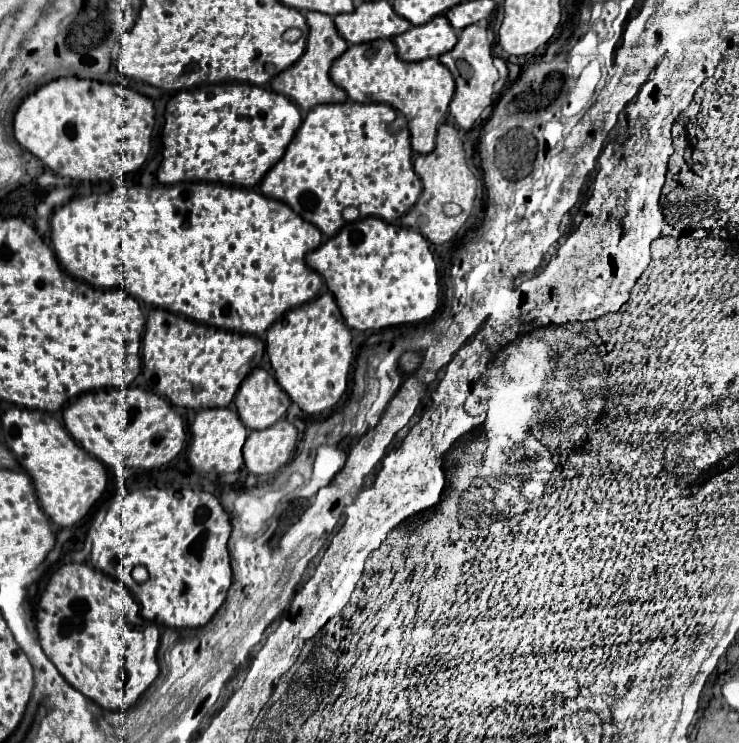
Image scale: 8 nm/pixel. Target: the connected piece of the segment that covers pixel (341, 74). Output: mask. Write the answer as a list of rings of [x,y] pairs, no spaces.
[[[378,40],[350,46],[332,64],[330,78],[336,86],[344,88],[354,102],[386,102],[402,112],[408,120],[410,144],[414,152],[428,154],[434,148],[436,130],[444,120],[454,94],[454,78],[438,58],[402,62],[394,52],[392,40]]]

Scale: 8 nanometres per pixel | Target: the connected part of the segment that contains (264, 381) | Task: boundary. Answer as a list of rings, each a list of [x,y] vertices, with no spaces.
[[[254,368],[240,384],[234,404],[246,428],[264,430],[284,416],[290,406],[290,398],[270,372]]]

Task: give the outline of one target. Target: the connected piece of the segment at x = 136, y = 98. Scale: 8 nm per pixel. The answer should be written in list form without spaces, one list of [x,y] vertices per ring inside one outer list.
[[[58,78],[30,94],[16,110],[16,140],[50,170],[72,180],[109,180],[138,170],[148,152],[155,109],[144,94],[118,84]]]

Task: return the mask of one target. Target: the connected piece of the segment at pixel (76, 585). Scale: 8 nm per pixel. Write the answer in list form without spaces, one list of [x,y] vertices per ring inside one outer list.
[[[68,562],[50,576],[50,582],[38,602],[36,620],[38,642],[44,654],[54,662],[54,666],[58,666],[58,672],[66,682],[70,682],[70,686],[106,710],[128,710],[158,676],[156,648],[160,632],[156,624],[142,618],[138,602],[120,582],[106,578],[88,564]]]

